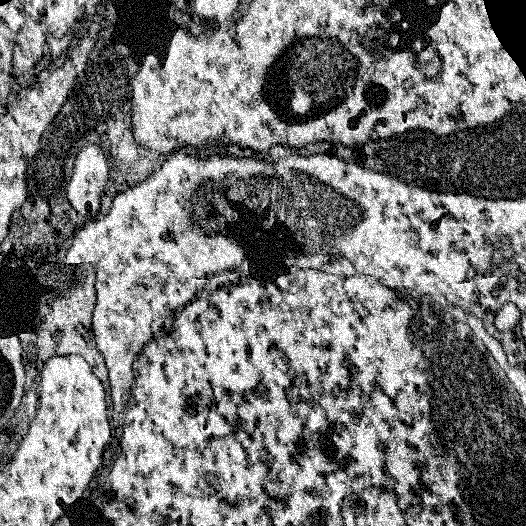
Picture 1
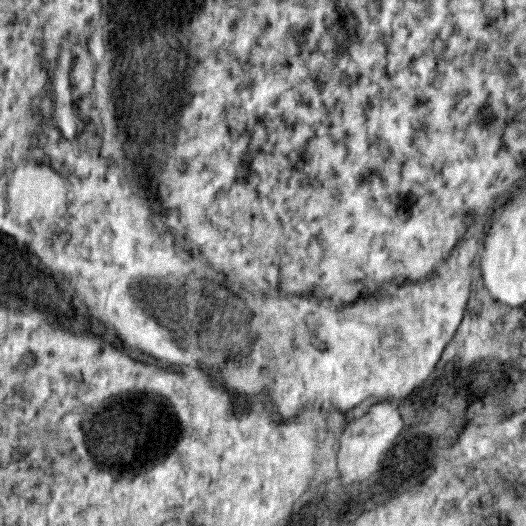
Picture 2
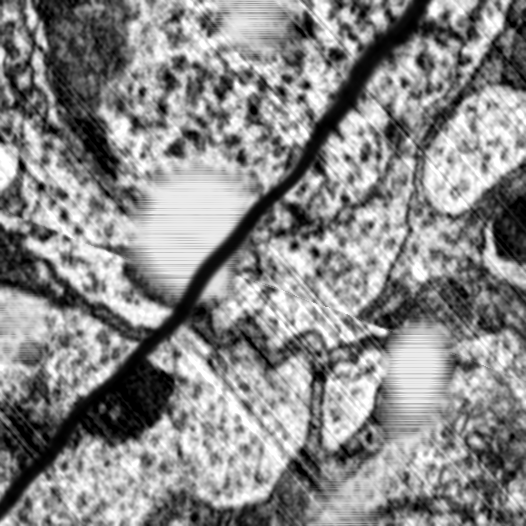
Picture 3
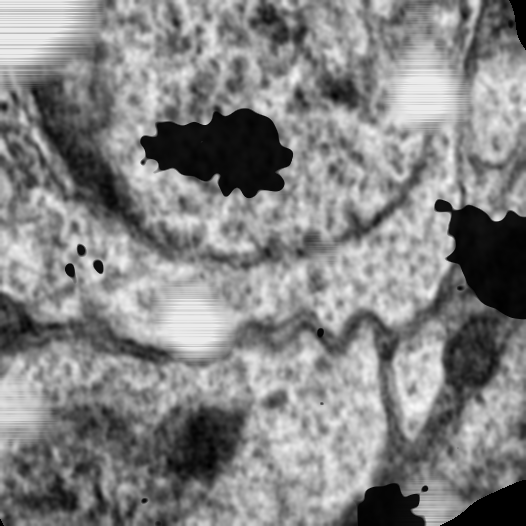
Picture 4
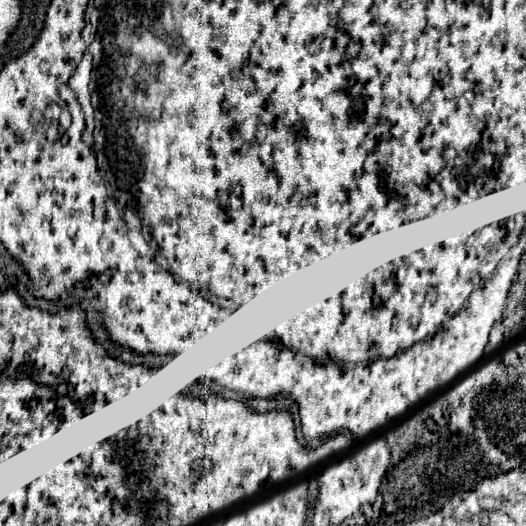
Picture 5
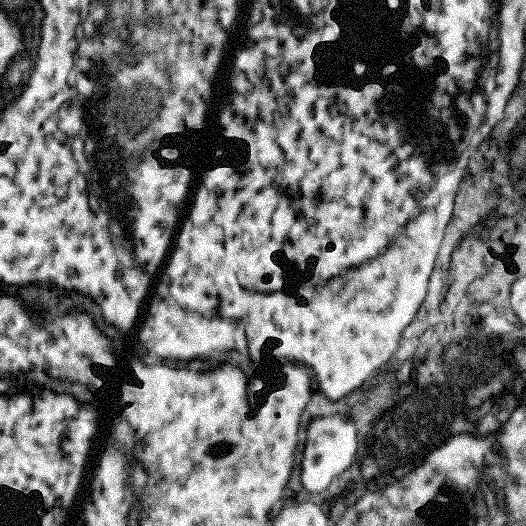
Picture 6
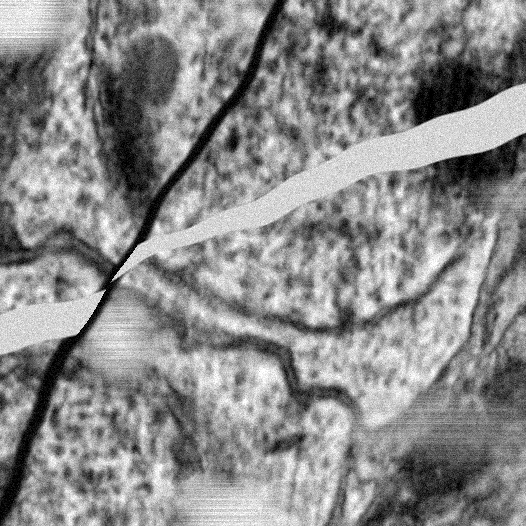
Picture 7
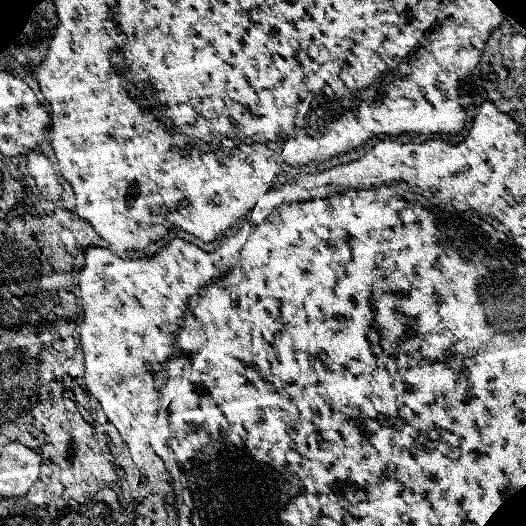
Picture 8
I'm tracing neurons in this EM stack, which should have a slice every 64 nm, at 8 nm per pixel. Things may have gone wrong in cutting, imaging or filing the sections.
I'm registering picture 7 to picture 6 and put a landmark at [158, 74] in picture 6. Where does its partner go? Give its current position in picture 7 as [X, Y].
[169, 32]

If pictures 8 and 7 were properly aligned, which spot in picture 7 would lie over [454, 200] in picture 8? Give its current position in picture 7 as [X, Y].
[114, 188]

